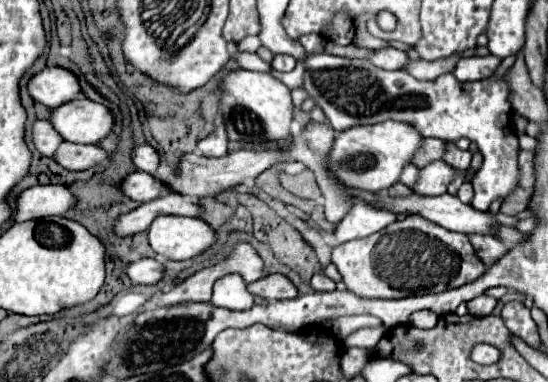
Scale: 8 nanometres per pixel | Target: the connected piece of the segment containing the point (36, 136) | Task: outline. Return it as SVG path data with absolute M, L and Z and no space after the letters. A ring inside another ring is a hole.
M36 120L32 126L32 142L42 156L52 156L62 138L54 132L54 128L50 128L48 120Z

